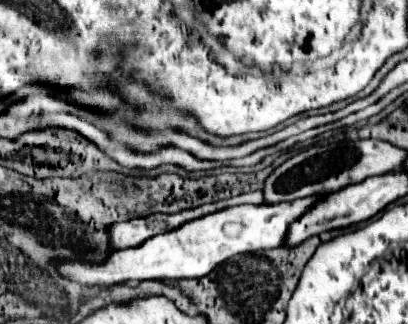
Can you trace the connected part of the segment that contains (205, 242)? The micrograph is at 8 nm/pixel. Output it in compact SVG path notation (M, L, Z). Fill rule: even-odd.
M314 194L310 198L300 198L294 202L280 204L244 204L228 210L208 214L204 218L192 220L178 230L158 234L138 248L116 250L108 262L102 266L90 262L56 262L66 278L78 280L82 284L114 286L122 282L142 282L142 280L182 280L182 278L202 278L212 272L224 260L236 254L248 254L258 250L274 250L286 246L286 236L292 222L300 220L314 204L324 198L324 194Z

